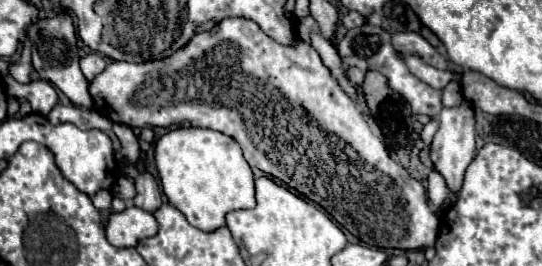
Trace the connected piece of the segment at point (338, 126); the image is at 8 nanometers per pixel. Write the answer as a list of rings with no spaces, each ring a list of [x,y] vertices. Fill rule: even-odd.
[[[226,18],[220,24],[216,24],[212,30],[202,32],[202,34],[194,34],[190,38],[190,42],[184,48],[180,48],[178,52],[174,52],[170,58],[164,58],[164,60],[158,60],[158,62],[142,62],[142,64],[110,62],[106,66],[106,70],[100,72],[88,84],[88,90],[90,90],[90,96],[94,100],[94,110],[96,112],[100,112],[104,118],[108,118],[112,122],[118,122],[118,124],[124,124],[124,126],[130,126],[130,128],[144,128],[144,126],[162,126],[162,128],[168,128],[172,124],[188,122],[192,126],[210,128],[210,130],[218,130],[218,132],[224,132],[224,134],[232,136],[240,144],[240,148],[244,152],[244,158],[246,158],[246,162],[250,166],[256,166],[262,172],[266,172],[266,174],[286,182],[290,188],[298,190],[308,200],[320,204],[328,214],[332,214],[332,218],[338,224],[342,224],[352,236],[360,238],[368,246],[384,248],[384,250],[386,248],[396,248],[396,250],[426,250],[426,248],[432,248],[436,238],[438,238],[440,220],[432,212],[432,208],[428,206],[428,196],[426,196],[426,188],[422,186],[422,182],[416,180],[406,168],[402,168],[398,162],[394,162],[390,158],[384,142],[370,130],[368,122],[364,120],[362,112],[356,108],[354,100],[332,78],[330,70],[322,64],[318,52],[310,44],[306,44],[302,40],[298,40],[294,46],[282,46],[282,44],[276,44],[270,36],[266,36],[256,22],[244,20],[244,18]]]

